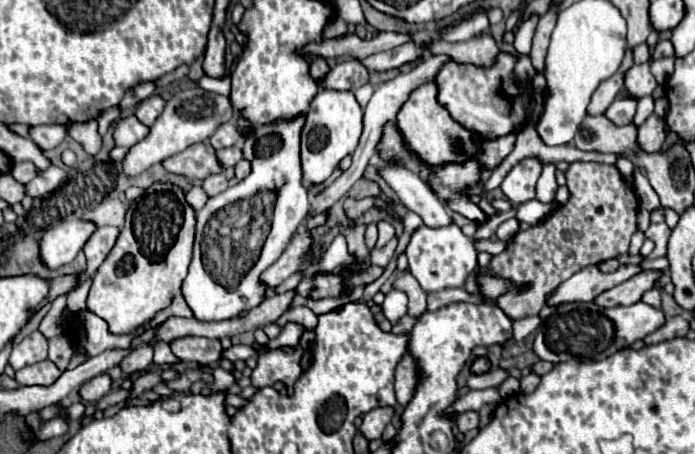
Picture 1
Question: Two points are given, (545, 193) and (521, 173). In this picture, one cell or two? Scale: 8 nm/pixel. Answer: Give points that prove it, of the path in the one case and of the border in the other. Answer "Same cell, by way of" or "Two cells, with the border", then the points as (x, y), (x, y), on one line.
Two cells, with the border (535, 199), (535, 187), (538, 178), (542, 173), (543, 165)

